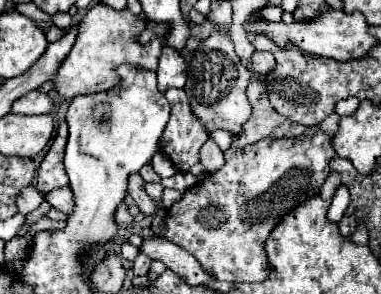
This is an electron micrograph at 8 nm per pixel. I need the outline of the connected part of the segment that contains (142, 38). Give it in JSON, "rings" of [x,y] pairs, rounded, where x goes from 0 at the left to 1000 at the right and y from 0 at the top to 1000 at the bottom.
{"rings":[[[386,71],[381,99],[365,112],[360,139],[370,153],[386,153],[386,139],[396,139],[402,126],[417,126],[428,146],[433,146],[433,126],[444,119],[444,85],[428,85],[428,78],[407,78],[407,71]]]}

